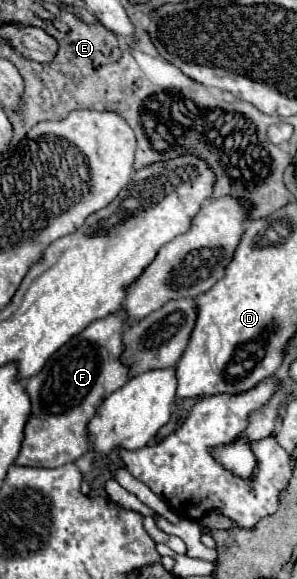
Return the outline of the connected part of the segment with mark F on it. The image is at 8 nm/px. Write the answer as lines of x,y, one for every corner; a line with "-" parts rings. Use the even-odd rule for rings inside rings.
121,311
87,325
77,337
61,347
61,353
49,357
45,367
27,381
31,397
31,417
25,425
25,439
17,465
27,467
61,467
77,461
89,449
89,421
107,395
123,387
129,379
129,367
121,363
123,345

